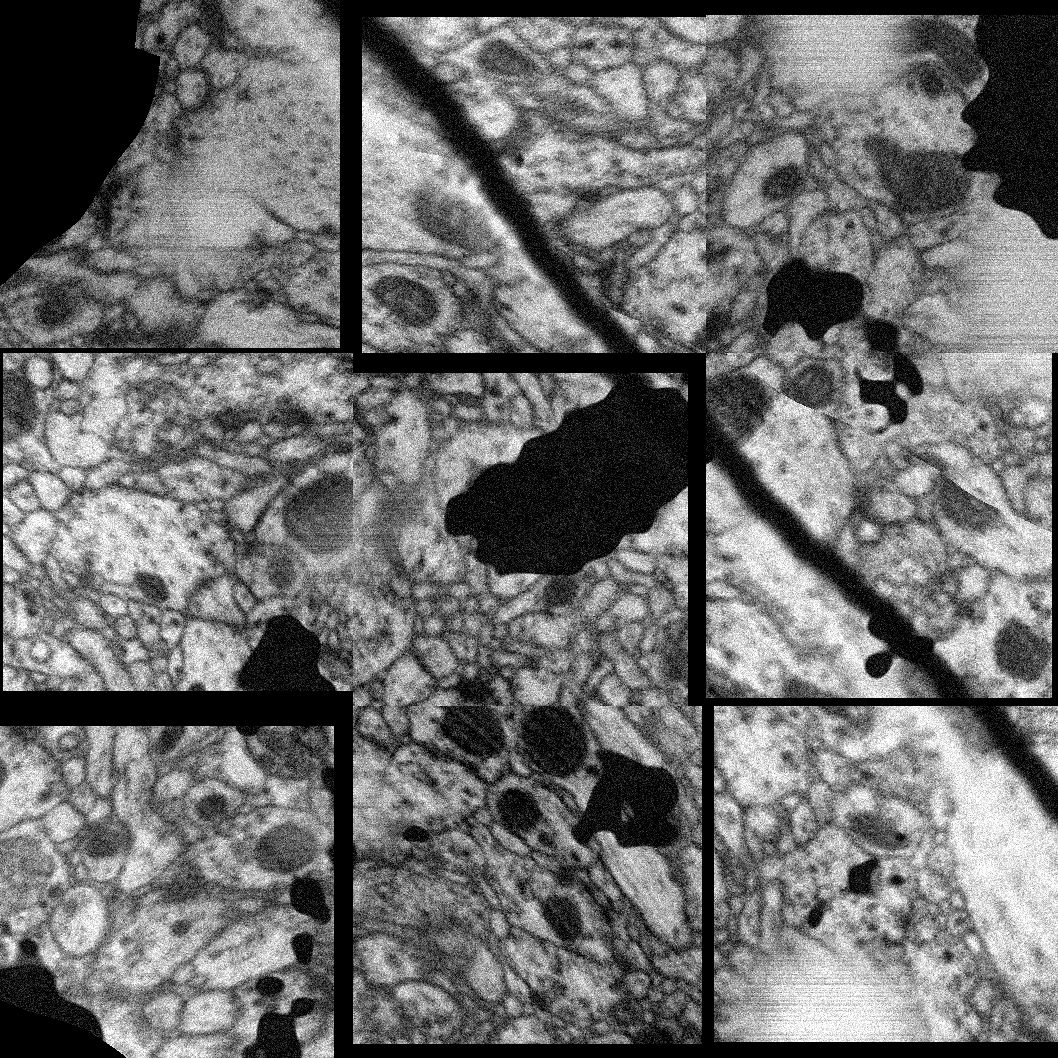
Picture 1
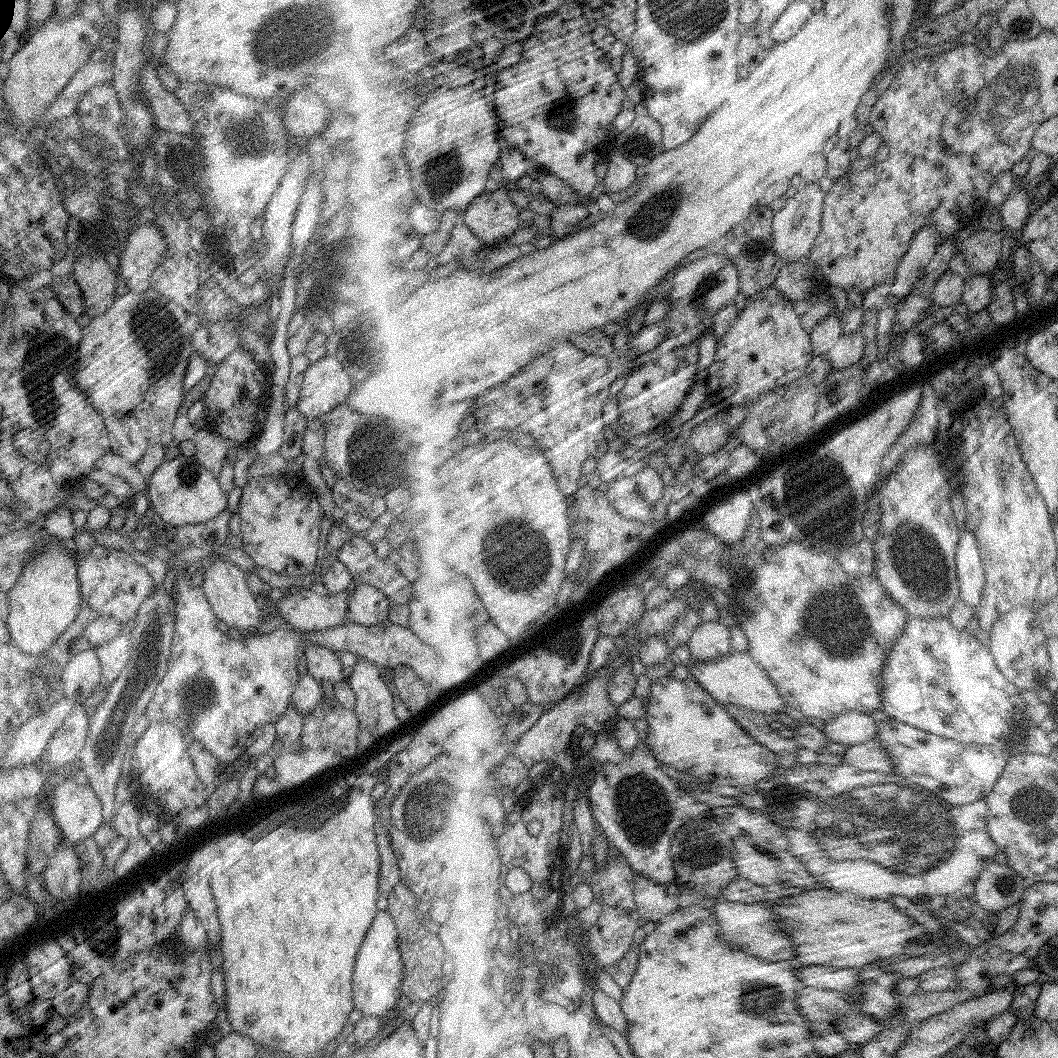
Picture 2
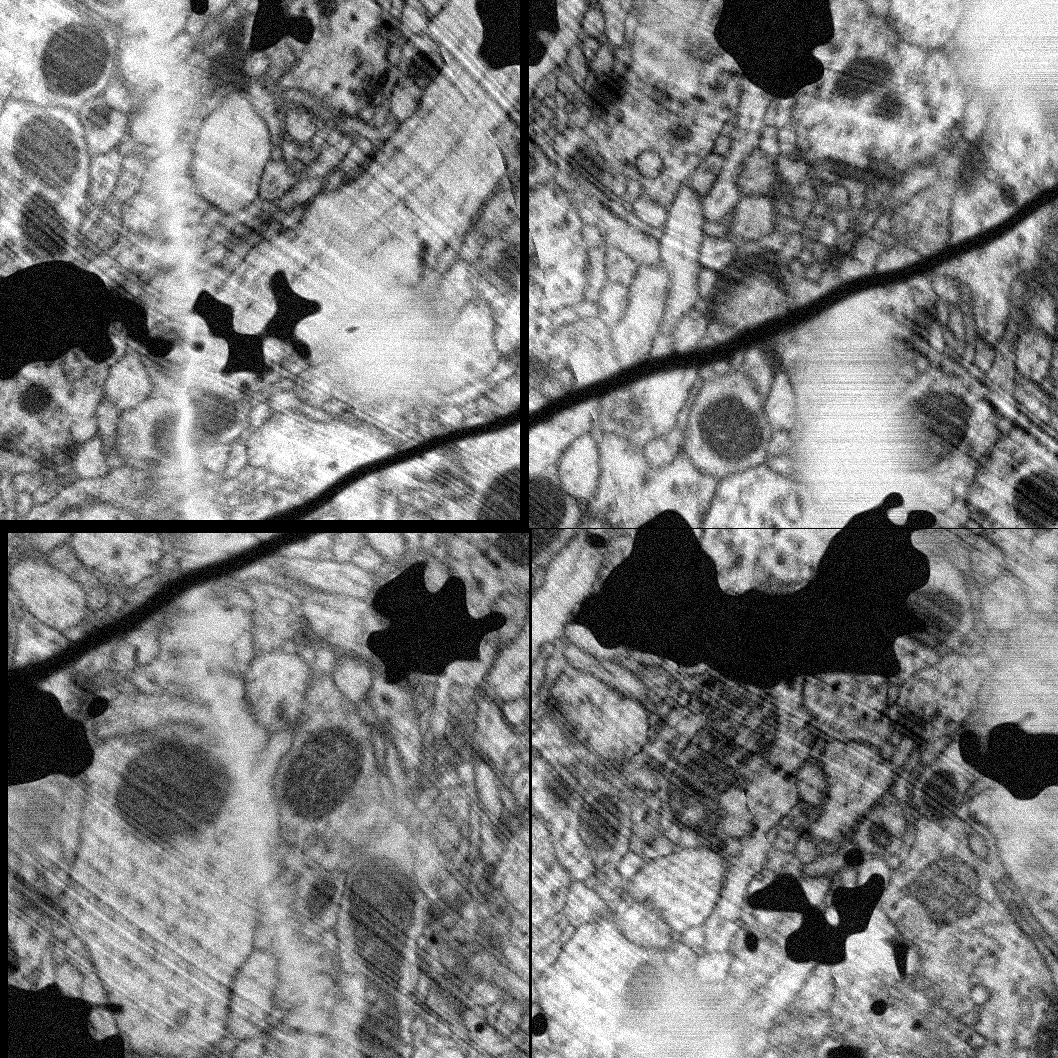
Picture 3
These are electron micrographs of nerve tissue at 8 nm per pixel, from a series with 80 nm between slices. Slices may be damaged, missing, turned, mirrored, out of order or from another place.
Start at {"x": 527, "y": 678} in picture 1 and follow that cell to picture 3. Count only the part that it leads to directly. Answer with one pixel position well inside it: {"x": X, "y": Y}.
{"x": 578, "y": 474}

